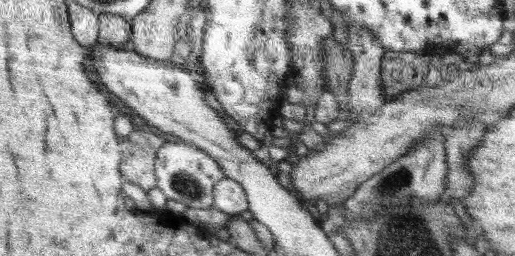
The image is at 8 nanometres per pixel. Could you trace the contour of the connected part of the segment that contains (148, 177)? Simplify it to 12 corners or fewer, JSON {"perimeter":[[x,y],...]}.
{"perimeter":[[135,128],[122,146],[120,174],[156,187],[154,162],[165,140]]}

